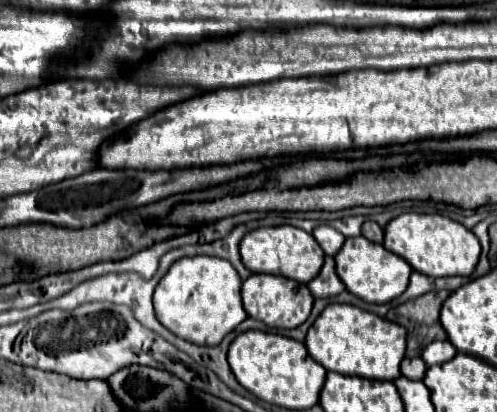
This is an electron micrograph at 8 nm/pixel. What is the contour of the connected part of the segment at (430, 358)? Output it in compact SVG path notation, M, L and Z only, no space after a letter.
M443 340L443 342L431 342L423 350L421 358L427 362L427 366L435 366L435 364L443 364L451 360L455 354L457 354L457 348L449 340Z

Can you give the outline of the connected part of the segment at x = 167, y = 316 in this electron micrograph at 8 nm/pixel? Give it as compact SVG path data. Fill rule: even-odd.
M185 256L179 258L159 280L153 306L159 322L179 338L199 346L215 346L225 334L247 318L241 304L241 278L237 270L223 258Z

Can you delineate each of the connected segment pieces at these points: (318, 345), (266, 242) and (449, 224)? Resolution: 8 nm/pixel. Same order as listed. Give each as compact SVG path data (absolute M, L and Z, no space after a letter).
M329 304L317 316L305 338L311 358L325 370L373 380L395 380L401 376L399 364L405 356L405 344L407 330L403 326L351 304Z
M275 226L275 228L257 228L243 236L239 242L239 254L249 272L267 272L275 276L285 276L297 282L311 282L323 266L323 250L315 238L295 226Z
M407 212L393 218L385 228L383 246L393 254L401 256L413 270L425 276L469 276L479 260L481 244L471 230L455 220L439 214L415 214Z

